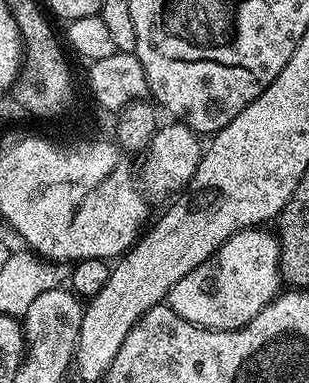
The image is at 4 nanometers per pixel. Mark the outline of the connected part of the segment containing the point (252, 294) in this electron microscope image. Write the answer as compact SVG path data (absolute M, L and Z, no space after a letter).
M250 229L235 233L215 254L207 257L203 265L191 269L187 277L180 279L169 290L167 306L179 313L183 321L191 321L212 331L237 331L243 325L247 325L269 302L277 298L283 287L281 244L275 235L267 235L264 231Z

